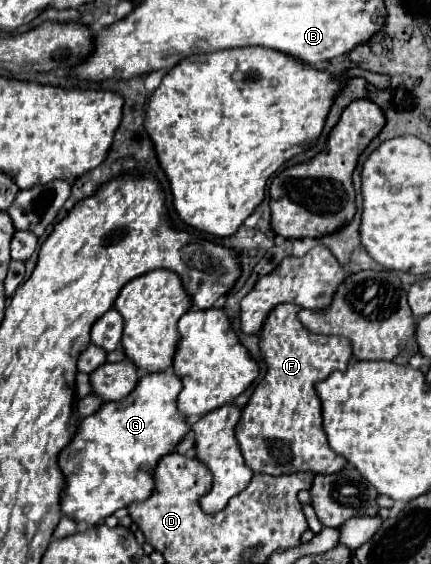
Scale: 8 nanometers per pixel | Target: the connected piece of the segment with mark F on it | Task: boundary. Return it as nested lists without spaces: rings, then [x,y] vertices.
[[[292,303],[276,305],[260,333],[260,353],[268,367],[264,379],[256,385],[252,397],[242,409],[236,427],[242,457],[254,473],[284,475],[296,471],[338,473],[346,461],[334,453],[322,433],[320,405],[314,383],[326,379],[332,371],[344,371],[352,359],[350,343],[344,337],[314,335],[296,317],[300,307]]]

